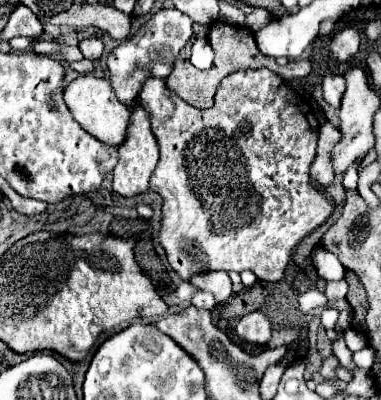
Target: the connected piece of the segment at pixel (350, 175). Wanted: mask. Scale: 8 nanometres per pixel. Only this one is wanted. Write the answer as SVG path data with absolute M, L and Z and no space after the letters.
M361 156L351 164L351 168L345 172L345 176L343 176L343 188L347 188L347 184L349 184L349 188L357 188L357 172L359 172L359 164L361 164Z

